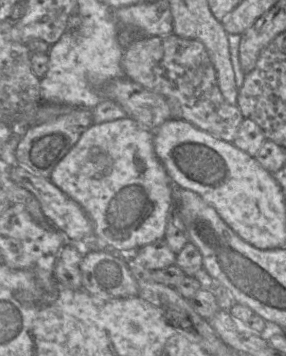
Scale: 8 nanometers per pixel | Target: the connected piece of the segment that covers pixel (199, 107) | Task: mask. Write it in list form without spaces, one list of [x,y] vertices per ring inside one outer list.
[[[174,35],[139,37],[124,48],[121,65],[125,77],[162,95],[171,110],[171,119],[180,119],[225,142],[233,142],[244,117],[237,105],[229,104],[223,97],[215,68],[202,42]]]

